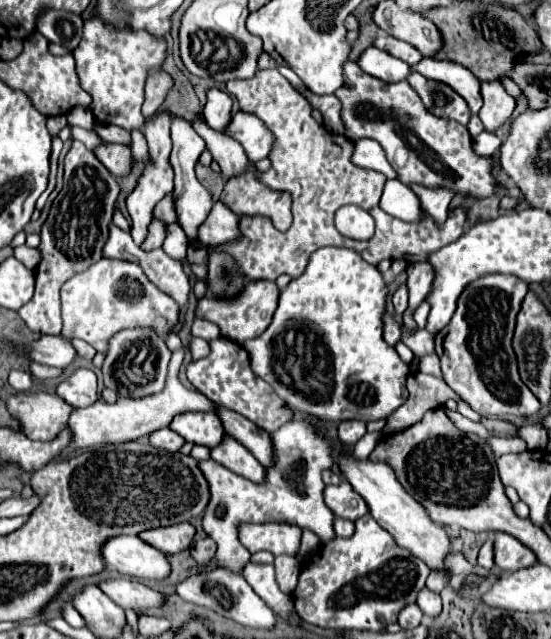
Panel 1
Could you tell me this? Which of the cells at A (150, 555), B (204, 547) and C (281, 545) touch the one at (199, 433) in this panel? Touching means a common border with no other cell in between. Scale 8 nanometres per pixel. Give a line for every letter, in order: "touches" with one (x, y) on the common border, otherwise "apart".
A: apart
B: apart
C: apart

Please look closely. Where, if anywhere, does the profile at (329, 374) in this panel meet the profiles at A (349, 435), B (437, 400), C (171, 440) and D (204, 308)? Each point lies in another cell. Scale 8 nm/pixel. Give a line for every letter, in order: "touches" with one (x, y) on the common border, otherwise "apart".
A: touches (351, 419)
B: touches (397, 409)
C: apart
D: touches (270, 322)

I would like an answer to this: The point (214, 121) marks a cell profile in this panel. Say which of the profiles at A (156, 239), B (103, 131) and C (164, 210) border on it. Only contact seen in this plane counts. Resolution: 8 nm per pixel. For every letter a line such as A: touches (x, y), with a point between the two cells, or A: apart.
A: apart
B: apart
C: apart

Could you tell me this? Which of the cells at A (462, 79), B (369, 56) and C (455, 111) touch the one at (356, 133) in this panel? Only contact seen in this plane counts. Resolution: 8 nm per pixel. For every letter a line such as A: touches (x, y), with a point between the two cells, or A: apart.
A: touches (468, 131)
B: touches (376, 77)
C: touches (430, 111)

